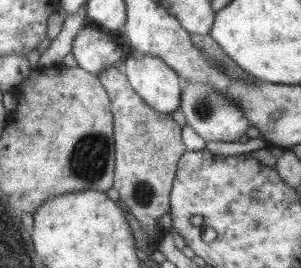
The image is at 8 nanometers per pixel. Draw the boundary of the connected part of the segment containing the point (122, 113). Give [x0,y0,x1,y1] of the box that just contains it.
[99,65,186,250]

